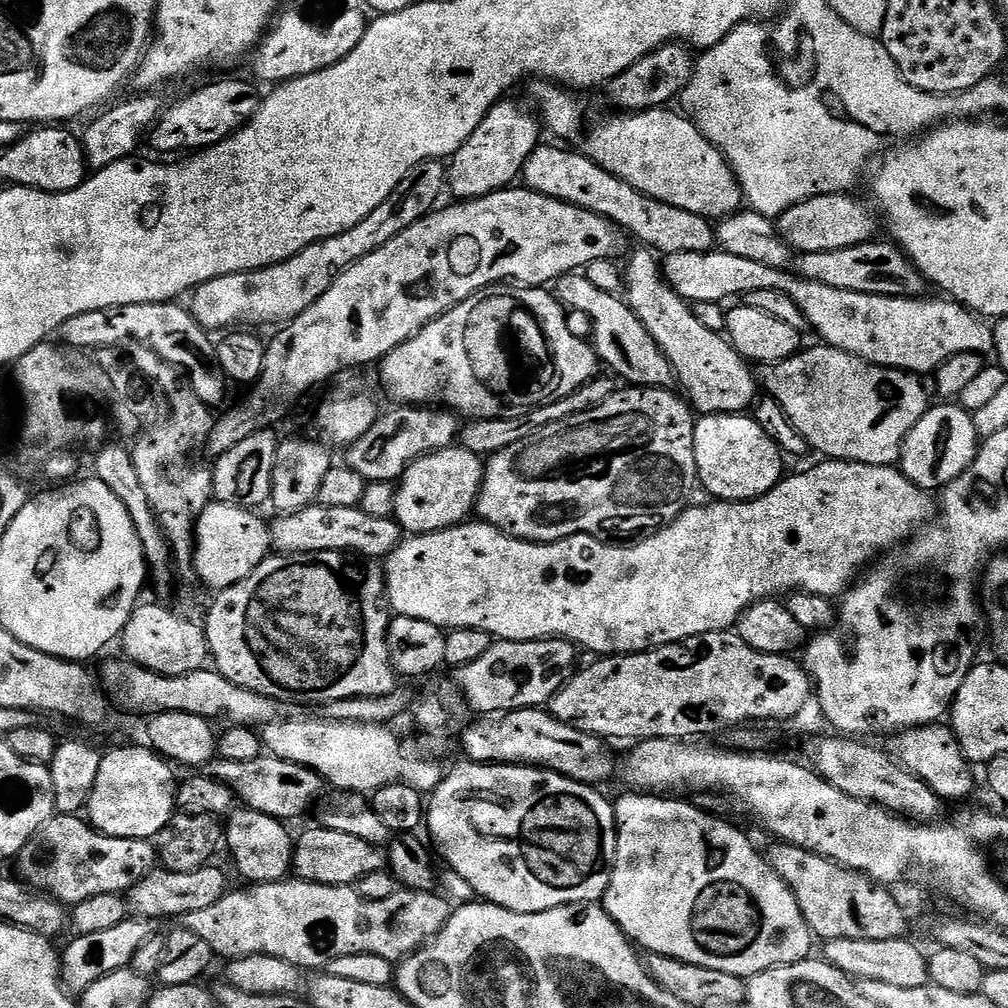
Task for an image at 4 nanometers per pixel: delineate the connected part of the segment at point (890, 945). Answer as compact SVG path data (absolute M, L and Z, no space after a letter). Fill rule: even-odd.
M838 938L823 945L823 959L860 982L886 982L890 986L902 986L906 990L927 988L928 956L920 953L908 938L898 940L867 940L866 938Z

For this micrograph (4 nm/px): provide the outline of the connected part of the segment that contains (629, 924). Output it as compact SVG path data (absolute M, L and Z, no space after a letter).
M628 790L625 791L625 796L615 797L614 807L616 810L616 861L614 862L614 870L612 871L612 877L610 878L610 886L608 887L608 892L604 895L602 901L602 907L611 914L614 918L614 922L623 930L623 932L628 936L628 939L632 941L633 945L639 946L645 953L657 952L663 956L669 956L675 960L681 960L687 964L693 964L694 966L702 966L706 970L722 970L722 974L734 974L735 976L741 978L751 978L757 976L759 972L765 972L771 968L777 968L783 964L796 964L800 960L809 959L813 955L812 943L814 943L814 937L812 931L808 929L808 923L806 918L802 914L802 910L798 906L798 902L794 898L794 894L786 886L786 882L782 882L782 878L778 878L778 874L771 866L768 865L767 859L763 855L760 856L756 853L756 848L754 845L748 841L748 836L740 828L735 828L732 824L727 824L724 820L719 820L716 816L711 816L708 812L703 812L700 808L695 808L692 804L687 804L684 800L670 800L674 798L669 798L664 794L645 794L639 790Z

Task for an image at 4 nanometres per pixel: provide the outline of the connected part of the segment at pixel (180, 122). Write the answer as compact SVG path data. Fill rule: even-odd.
M216 80L213 84L182 97L152 125L150 140L152 136L153 150L192 154L230 138L260 108L262 96L261 93L256 93L257 85L252 84L247 84L244 80Z

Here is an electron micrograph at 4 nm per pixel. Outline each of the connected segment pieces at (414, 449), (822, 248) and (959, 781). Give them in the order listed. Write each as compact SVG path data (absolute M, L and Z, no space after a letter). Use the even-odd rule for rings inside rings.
M396 406L393 412L388 412L385 416L384 413L377 415L374 423L365 428L358 439L347 445L348 460L346 460L346 464L366 482L377 480L396 482L399 481L408 465L412 464L419 456L429 456L431 452L441 452L443 448L453 447L457 436L458 420L451 411L437 410L432 406Z
M852 194L815 196L806 202L798 202L798 206L790 206L790 210L778 217L778 231L784 243L796 254L818 254L869 243L875 237L872 235L876 232L878 216L867 203L864 205L854 197Z
M943 723L925 724L918 728L905 728L891 737L891 755L910 774L922 778L934 794L938 794L941 800L964 800L972 792L972 776L968 773L970 761L960 749L960 743L956 741L951 727Z

